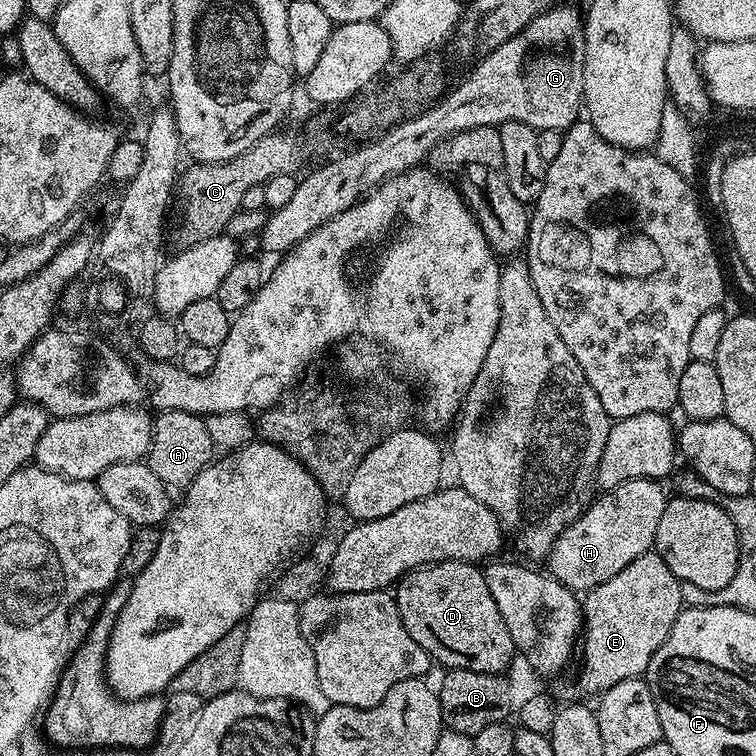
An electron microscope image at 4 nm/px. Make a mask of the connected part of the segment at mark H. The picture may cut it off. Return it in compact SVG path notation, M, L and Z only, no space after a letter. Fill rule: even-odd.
M631 480L622 482L622 486L607 489L604 496L597 495L592 503L556 539L556 544L546 557L547 575L571 588L576 594L586 594L594 586L602 586L614 574L619 574L634 562L634 558L642 558L642 554L653 551L658 534L658 521L662 518L662 510L666 510L669 497L664 496L665 485L658 480Z

